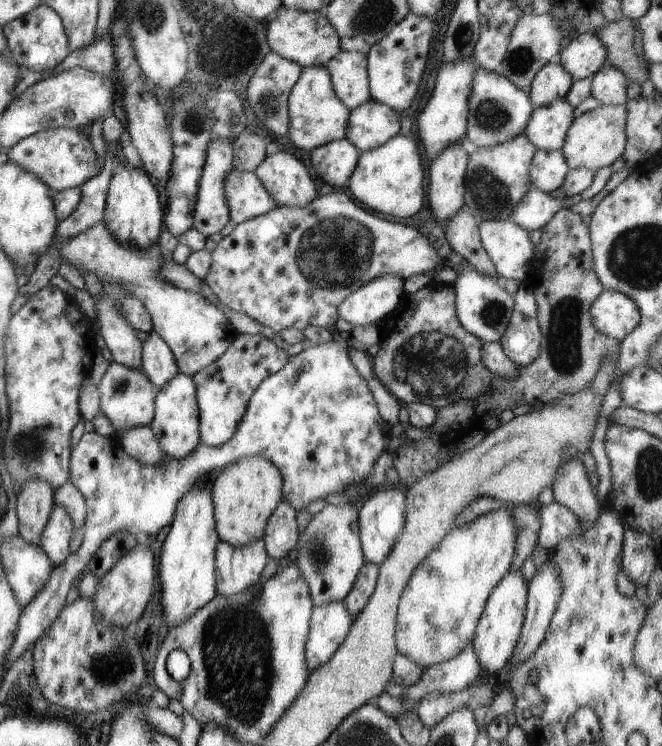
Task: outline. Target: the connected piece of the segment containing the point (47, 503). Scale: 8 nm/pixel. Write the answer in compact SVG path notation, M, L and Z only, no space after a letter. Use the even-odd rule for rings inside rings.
M39 479L27 481L20 489L16 494L17 535L37 545L54 507L54 490Z

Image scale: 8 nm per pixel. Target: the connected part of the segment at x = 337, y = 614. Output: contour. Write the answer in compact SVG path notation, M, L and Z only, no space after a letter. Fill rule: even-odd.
M342 600L312 605L304 644L304 663L309 671L329 660L345 638L352 620Z

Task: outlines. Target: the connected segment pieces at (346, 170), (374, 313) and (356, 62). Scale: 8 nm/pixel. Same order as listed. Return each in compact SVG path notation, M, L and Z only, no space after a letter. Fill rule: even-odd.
M343 137L318 146L309 153L311 164L323 182L334 188L343 188L361 152Z
M397 275L376 276L339 303L339 318L343 318L353 327L382 321L399 302L403 282Z
M337 51L323 66L329 73L334 93L347 108L354 109L370 98L366 55L355 51Z

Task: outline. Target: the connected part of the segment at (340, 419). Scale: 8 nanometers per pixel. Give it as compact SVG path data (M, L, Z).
M343 335L343 339L341 342L336 342L335 340L331 340L325 344L315 345L315 344L307 344L305 348L297 355L289 356L287 362L283 365L283 368L280 368L277 372L266 376L256 388L255 392L248 398L246 402L246 407L244 408L244 413L240 418L239 422L236 424L236 429L234 433L223 443L216 447L208 447L205 444L200 443L197 445L193 452L190 452L184 459L180 461L176 461L175 459L169 459L165 457L162 460L162 463L155 465L154 468L149 465L142 465L141 463L137 464L137 462L133 462L132 458L125 454L125 451L121 448L121 445L114 440L114 437L104 437L101 436L95 431L89 433L83 433L77 445L70 452L70 461L68 468L68 481L77 488L77 490L81 493L83 497L86 515L84 518L84 523L82 526L83 530L83 538L82 542L73 553L69 553L69 556L62 562L61 565L53 566L50 570L50 575L48 579L45 581L44 587L34 596L32 601L29 601L23 608L20 609L20 615L18 618L18 623L16 626L16 631L14 634L13 642L9 647L8 653L6 654L6 662L3 665L4 672L2 673L2 679L4 677L5 671L9 668L11 662L15 660L20 654L29 646L39 638L39 635L51 624L51 621L59 614L61 607L63 607L65 602L65 597L67 596L67 592L69 592L69 586L71 586L71 582L81 574L81 571L86 568L87 562L91 556L95 554L97 550L98 544L103 542L109 535L112 535L117 531L125 531L129 534L135 535L142 532L147 536L156 535L157 532L163 528L166 524L170 524L171 519L173 518L176 504L179 502L179 499L196 483L204 480L204 475L209 472L209 470L215 470L215 468L223 468L226 464L233 462L234 459L242 457L242 456L251 456L251 455L259 455L263 458L266 458L268 461L271 461L278 469L282 478L282 499L286 500L295 510L306 507L311 500L315 500L315 498L319 498L322 500L327 496L327 494L344 493L346 488L351 486L355 486L358 482L360 482L363 478L365 478L369 472L371 472L371 468L373 468L373 462L377 460L377 456L383 452L385 446L384 437L389 436L390 434L387 431L384 431L384 421L381 420L381 417L378 413L378 408L376 407L373 395L369 390L367 382L357 373L357 370L353 367L351 361L349 361L349 356L347 355L347 344L348 346L355 345L355 342L349 338L349 335Z

